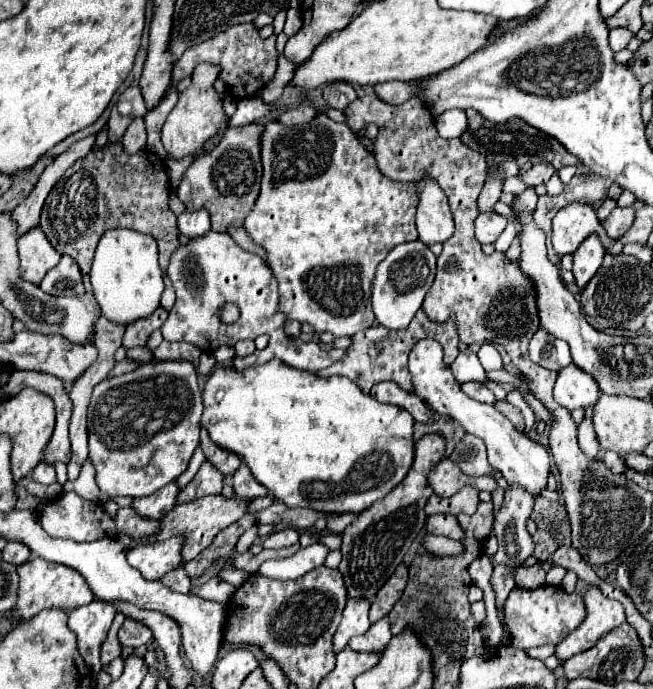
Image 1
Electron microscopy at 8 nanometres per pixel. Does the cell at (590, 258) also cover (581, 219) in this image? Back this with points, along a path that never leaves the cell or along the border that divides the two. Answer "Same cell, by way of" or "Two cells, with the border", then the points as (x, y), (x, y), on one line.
Two cells, with the border (574, 255), (578, 246), (593, 233), (600, 235), (602, 244), (608, 250)

